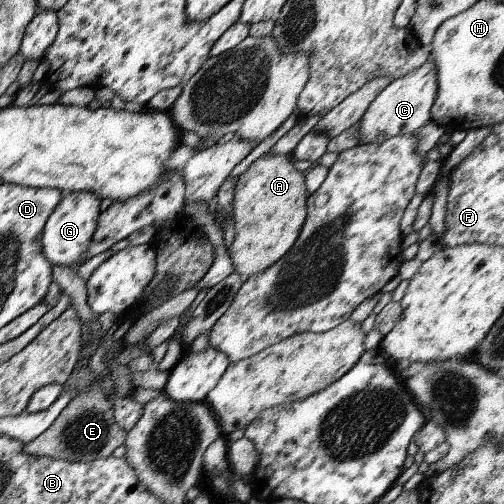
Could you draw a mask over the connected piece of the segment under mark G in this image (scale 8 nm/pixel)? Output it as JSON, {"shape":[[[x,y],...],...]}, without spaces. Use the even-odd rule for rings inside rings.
{"shape":[[[70,192],[64,195],[56,210],[48,216],[48,222],[44,226],[42,234],[42,253],[54,266],[80,268],[86,260],[82,256],[86,254],[90,240],[96,232],[97,221],[100,217],[101,200],[92,192]]]}

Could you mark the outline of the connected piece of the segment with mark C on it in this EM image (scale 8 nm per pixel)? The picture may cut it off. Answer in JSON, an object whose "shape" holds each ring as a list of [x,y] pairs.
{"shape":[[[430,54],[428,60],[420,68],[412,70],[402,78],[393,80],[376,96],[358,122],[358,142],[362,144],[382,143],[398,134],[411,134],[422,126],[426,126],[433,120],[431,109],[438,95],[437,91],[436,66]]]}

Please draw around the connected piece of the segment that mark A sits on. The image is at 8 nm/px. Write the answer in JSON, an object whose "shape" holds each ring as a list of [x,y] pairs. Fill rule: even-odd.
{"shape":[[[264,154],[250,164],[248,170],[235,183],[234,206],[232,206],[235,236],[228,250],[236,274],[250,278],[260,272],[266,272],[296,244],[308,214],[307,201],[310,195],[306,192],[304,174],[294,168],[294,163],[291,154]]]}

